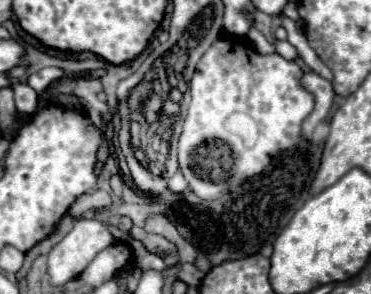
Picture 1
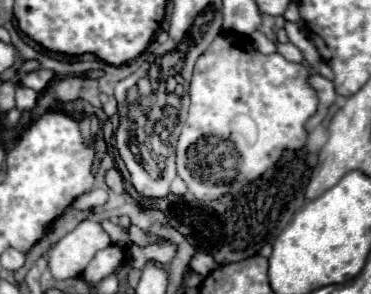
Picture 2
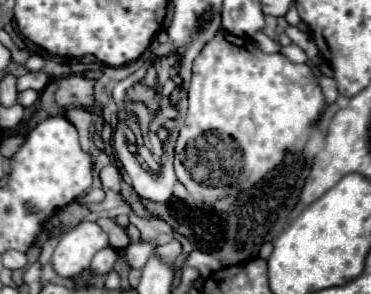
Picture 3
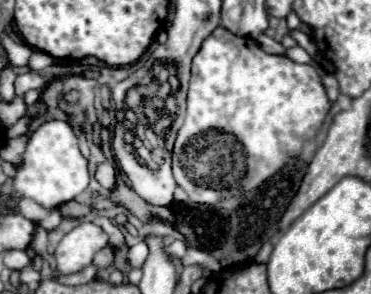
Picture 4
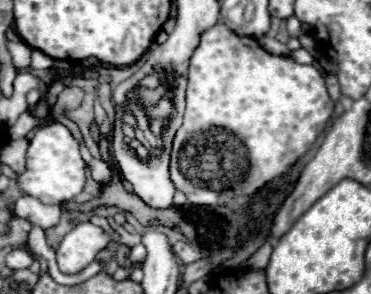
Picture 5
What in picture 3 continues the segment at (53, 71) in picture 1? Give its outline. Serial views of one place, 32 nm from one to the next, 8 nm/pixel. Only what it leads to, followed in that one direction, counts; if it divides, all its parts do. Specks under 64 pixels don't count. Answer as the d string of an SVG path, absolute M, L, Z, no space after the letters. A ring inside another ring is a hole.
M26 72L24 76L18 78L16 86L18 86L18 90L32 88L32 90L42 92L48 86L48 82L50 82L50 76L46 72Z

